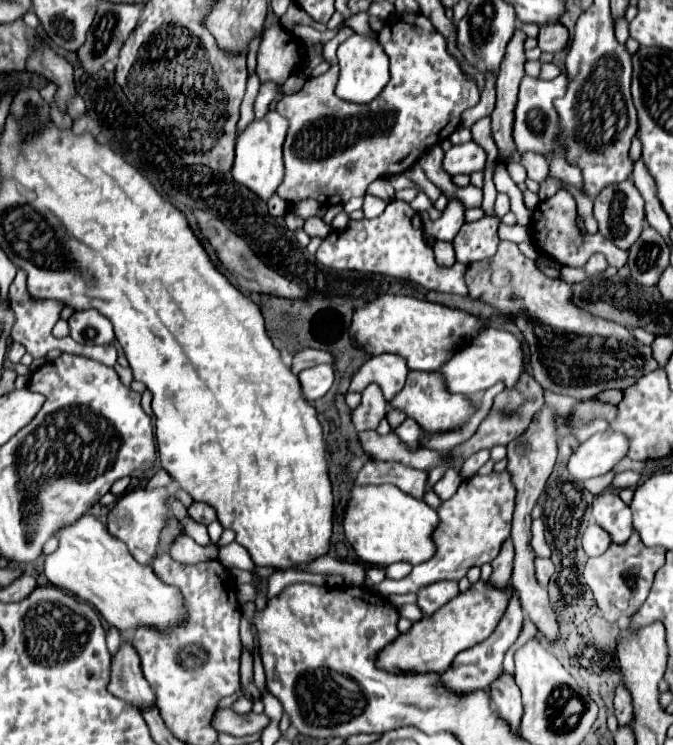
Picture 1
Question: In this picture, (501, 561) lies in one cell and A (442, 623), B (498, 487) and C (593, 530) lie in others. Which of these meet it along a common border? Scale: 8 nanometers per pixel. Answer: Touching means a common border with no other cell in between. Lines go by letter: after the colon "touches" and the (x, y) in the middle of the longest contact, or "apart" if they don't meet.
A: touches (496, 587)
B: touches (499, 550)
C: apart

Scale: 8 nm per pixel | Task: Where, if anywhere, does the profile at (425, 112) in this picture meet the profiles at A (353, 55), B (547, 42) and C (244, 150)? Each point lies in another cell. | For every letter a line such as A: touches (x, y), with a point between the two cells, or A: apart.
A: touches (379, 94)
B: apart
C: touches (282, 146)

